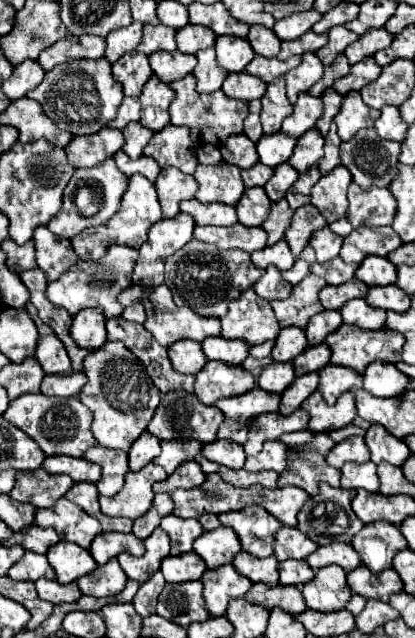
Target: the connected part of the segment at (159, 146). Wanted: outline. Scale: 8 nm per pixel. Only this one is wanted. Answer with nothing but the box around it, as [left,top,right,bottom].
[145,124,199,174]

